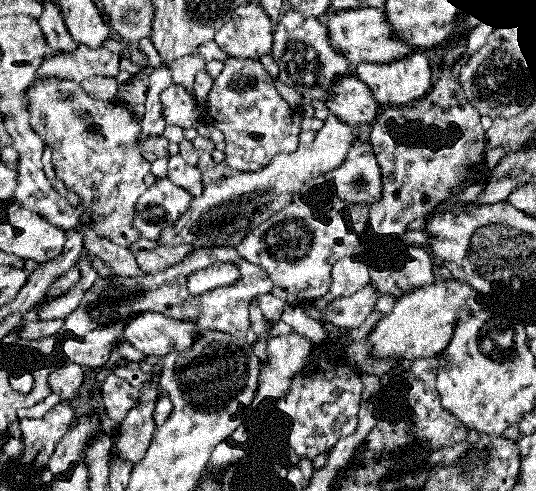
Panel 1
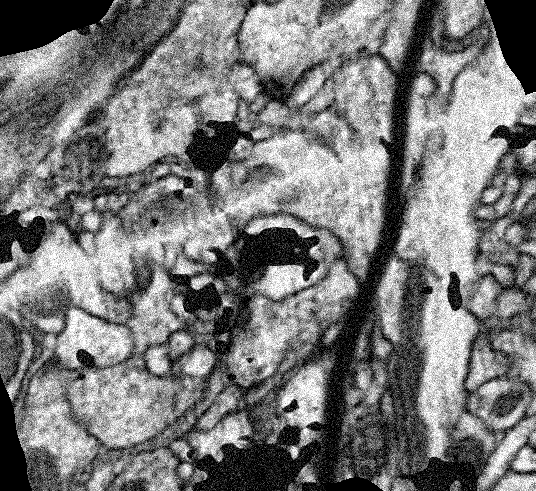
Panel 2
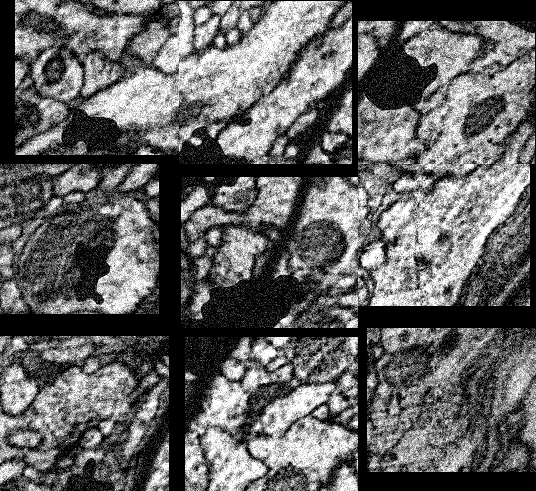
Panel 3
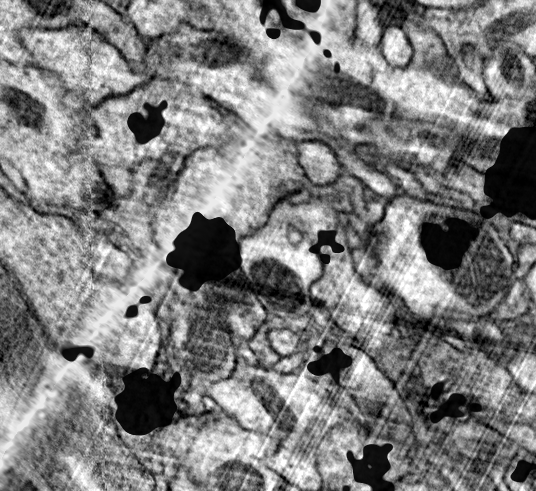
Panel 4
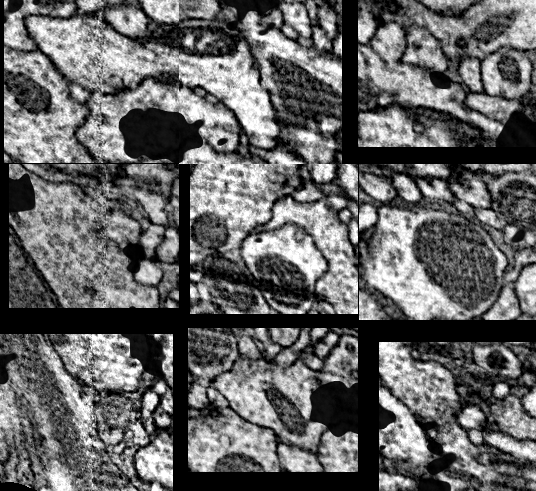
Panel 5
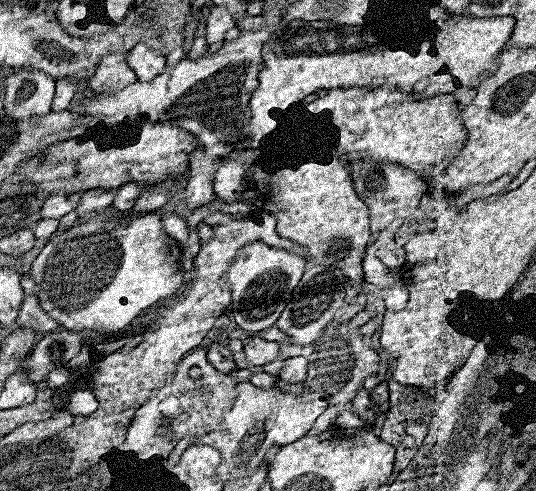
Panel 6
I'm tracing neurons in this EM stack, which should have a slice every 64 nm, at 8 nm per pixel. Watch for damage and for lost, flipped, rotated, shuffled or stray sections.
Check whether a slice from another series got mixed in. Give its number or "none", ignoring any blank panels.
1

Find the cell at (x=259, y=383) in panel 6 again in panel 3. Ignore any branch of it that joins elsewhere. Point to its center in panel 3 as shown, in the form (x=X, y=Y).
(x=235, y=370)

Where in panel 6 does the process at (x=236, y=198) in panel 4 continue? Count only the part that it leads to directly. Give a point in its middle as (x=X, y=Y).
(x=313, y=197)

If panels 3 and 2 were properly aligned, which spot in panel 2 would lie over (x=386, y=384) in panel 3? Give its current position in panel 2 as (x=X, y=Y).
(x=67, y=185)

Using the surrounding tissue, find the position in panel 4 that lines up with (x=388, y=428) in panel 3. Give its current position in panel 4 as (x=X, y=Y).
(x=147, y=446)

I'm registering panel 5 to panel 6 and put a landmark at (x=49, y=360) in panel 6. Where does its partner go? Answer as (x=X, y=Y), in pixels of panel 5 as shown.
(x=507, y=374)

